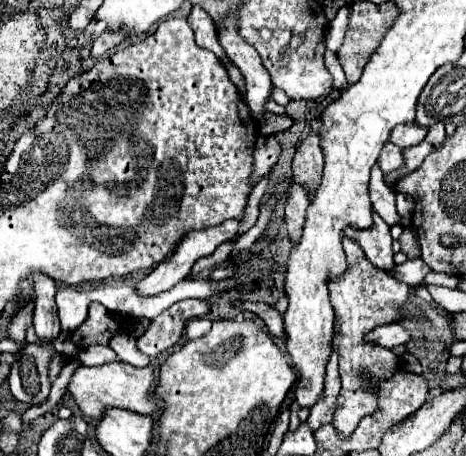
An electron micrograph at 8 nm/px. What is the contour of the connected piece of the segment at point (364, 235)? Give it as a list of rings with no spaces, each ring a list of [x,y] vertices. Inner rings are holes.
[[[375,213],[373,217],[373,225],[367,231],[357,231],[347,227],[345,229],[345,237],[349,237],[351,241],[359,243],[361,249],[365,251],[365,257],[379,269],[391,269],[395,265],[393,261],[393,251],[391,251],[391,233],[389,233],[389,225]]]

